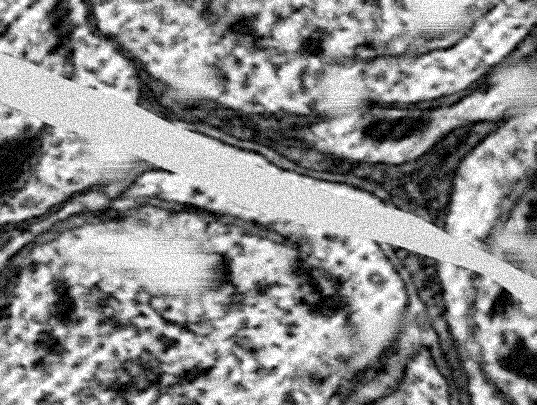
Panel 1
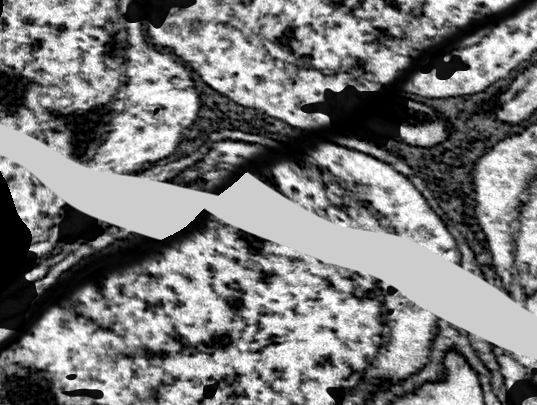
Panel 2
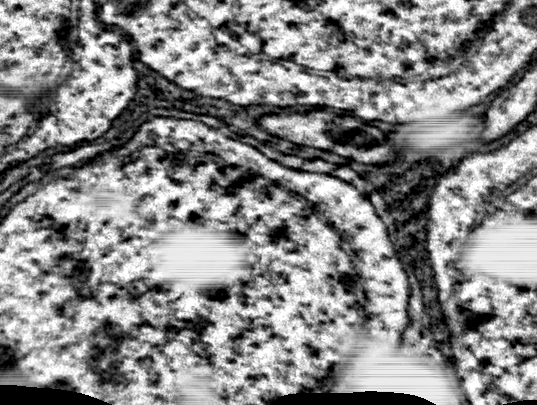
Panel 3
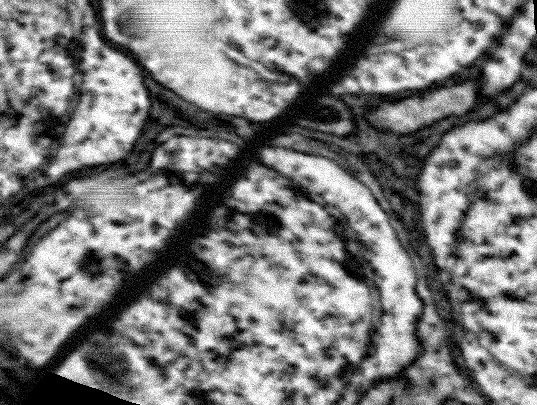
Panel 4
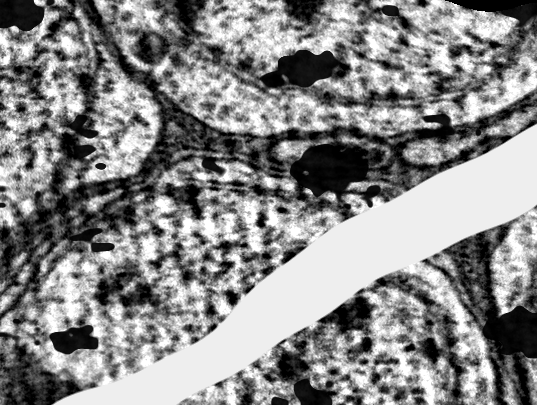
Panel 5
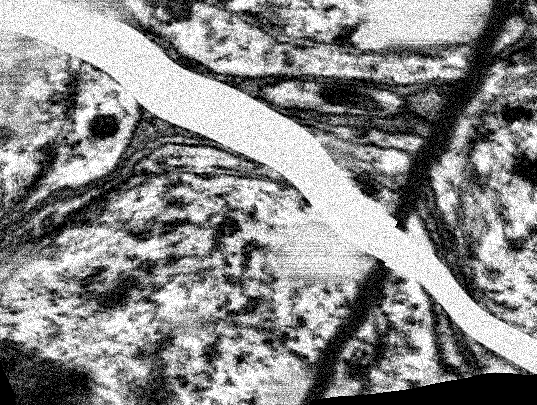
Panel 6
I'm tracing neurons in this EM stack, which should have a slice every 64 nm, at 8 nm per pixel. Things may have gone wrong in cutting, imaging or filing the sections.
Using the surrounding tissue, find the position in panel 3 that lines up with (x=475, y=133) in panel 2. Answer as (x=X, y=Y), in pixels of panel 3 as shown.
(x=442, y=159)

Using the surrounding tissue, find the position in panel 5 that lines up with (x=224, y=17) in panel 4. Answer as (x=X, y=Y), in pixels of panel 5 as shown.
(x=234, y=37)

